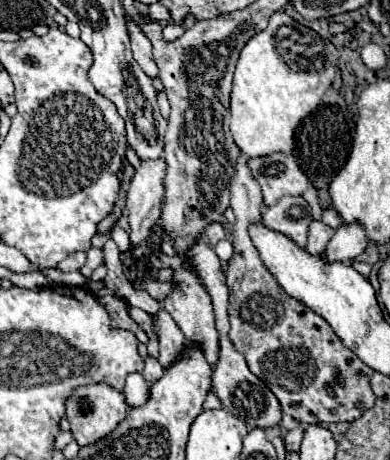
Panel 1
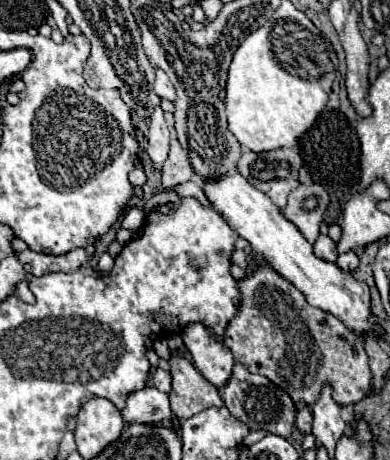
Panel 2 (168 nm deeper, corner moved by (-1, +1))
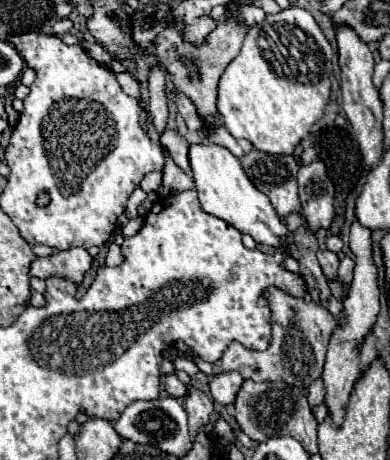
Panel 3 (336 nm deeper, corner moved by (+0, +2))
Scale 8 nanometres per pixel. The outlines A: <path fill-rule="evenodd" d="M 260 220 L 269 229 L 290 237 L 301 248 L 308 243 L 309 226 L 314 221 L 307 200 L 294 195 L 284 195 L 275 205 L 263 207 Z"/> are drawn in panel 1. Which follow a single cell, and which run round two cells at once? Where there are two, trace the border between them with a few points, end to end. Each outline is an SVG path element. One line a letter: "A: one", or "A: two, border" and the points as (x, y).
A: one

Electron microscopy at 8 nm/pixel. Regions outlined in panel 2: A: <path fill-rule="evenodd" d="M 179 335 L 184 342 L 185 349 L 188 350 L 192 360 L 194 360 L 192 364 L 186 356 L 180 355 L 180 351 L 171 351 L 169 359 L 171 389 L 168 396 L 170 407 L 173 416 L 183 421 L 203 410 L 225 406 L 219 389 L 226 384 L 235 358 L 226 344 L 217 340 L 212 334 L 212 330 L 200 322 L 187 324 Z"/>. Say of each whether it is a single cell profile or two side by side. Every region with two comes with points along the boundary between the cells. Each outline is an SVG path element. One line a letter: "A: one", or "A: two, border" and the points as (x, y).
A: two, border (193, 363), (209, 381), (219, 388)

